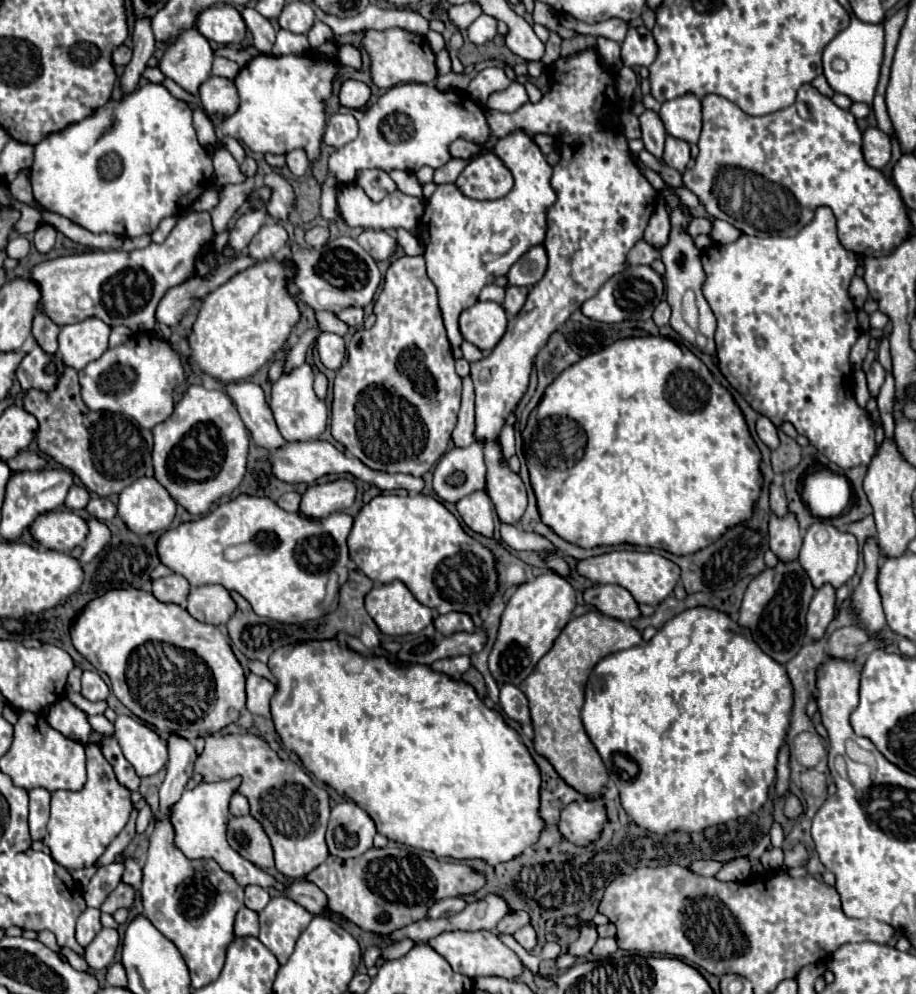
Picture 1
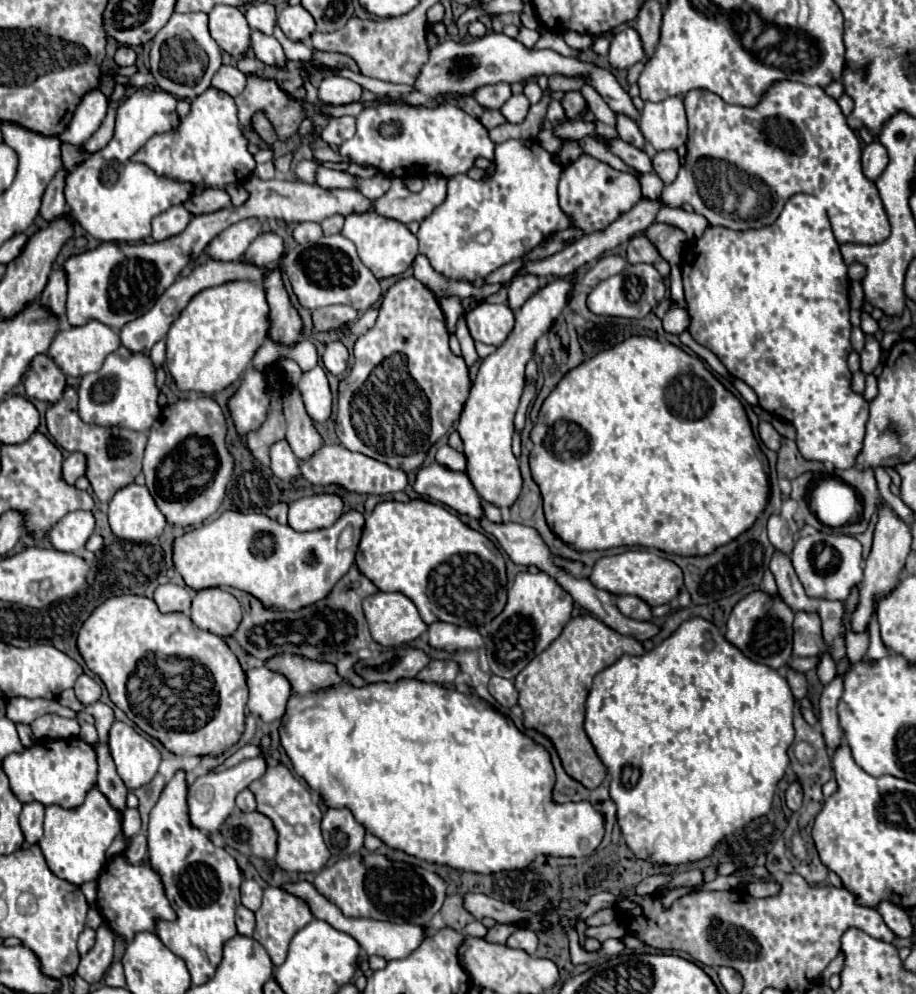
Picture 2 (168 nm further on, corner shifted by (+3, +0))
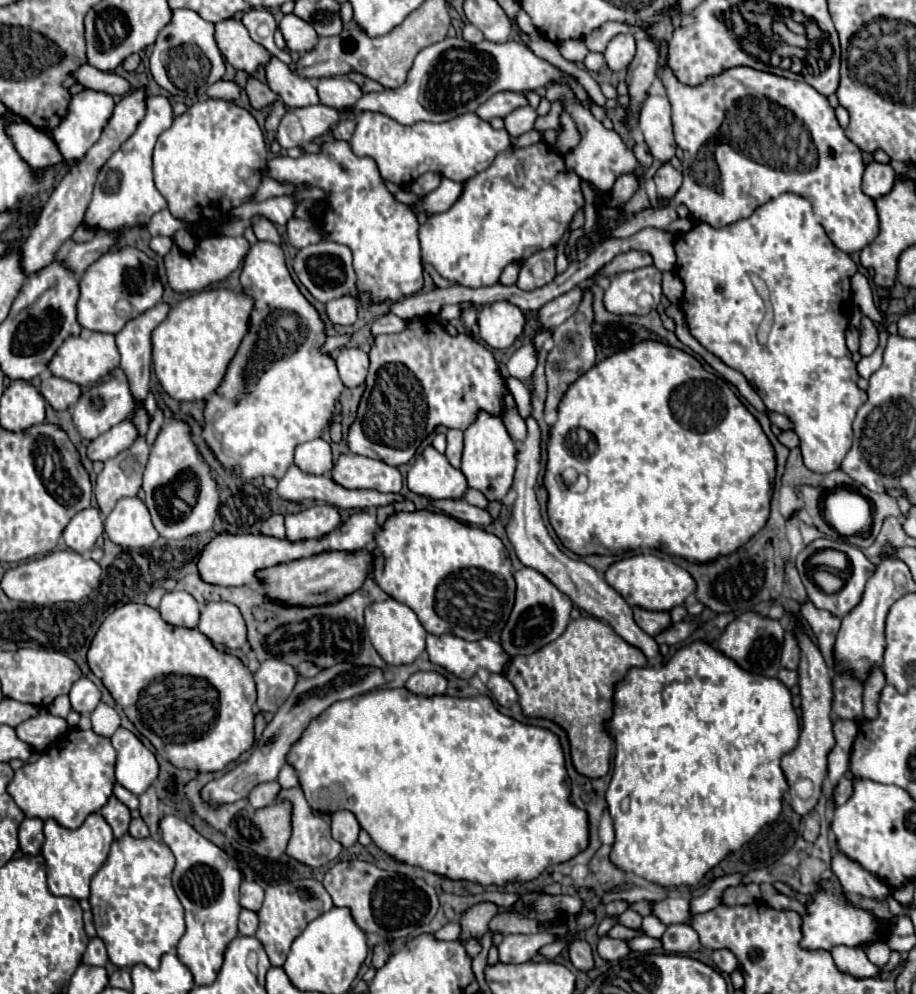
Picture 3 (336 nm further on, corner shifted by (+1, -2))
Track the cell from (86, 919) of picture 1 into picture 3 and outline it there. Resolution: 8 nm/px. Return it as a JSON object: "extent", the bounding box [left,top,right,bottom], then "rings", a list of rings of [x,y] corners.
{"extent":[82,937,108,967],"rings":[[[94,937],[94,939],[88,943],[88,949],[86,949],[84,957],[82,957],[82,963],[94,965],[94,967],[104,967],[104,965],[108,963],[106,947],[104,947],[104,943],[102,943],[98,937]]]}

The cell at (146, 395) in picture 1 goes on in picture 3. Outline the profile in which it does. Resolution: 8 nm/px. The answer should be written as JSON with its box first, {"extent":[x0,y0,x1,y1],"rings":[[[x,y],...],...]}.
{"extent":[72,367,148,441],"rings":[[[118,367],[118,369],[114,369],[114,371],[110,373],[110,379],[108,379],[108,381],[102,381],[102,383],[98,383],[98,385],[94,385],[94,387],[90,387],[90,389],[86,389],[86,391],[82,393],[82,397],[78,399],[78,403],[76,403],[74,411],[72,411],[72,421],[74,421],[74,425],[76,425],[76,429],[78,429],[78,433],[80,433],[84,439],[92,441],[92,439],[96,439],[98,435],[106,433],[110,427],[114,427],[116,423],[120,423],[120,421],[124,421],[126,417],[130,417],[130,415],[136,415],[136,419],[138,419],[138,423],[140,423],[140,433],[146,435],[146,431],[148,431],[146,411],[144,411],[142,405],[140,405],[140,409],[136,407],[136,403],[134,403],[134,399],[132,399],[132,393],[130,393],[130,389],[128,389],[126,377],[124,377],[122,369]]]}

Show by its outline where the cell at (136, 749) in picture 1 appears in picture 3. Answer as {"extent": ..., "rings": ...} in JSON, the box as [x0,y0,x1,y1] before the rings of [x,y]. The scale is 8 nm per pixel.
{"extent":[112,727,158,795],"rings":[[[124,727],[112,735],[112,745],[118,751],[116,781],[134,795],[144,793],[158,777],[158,761],[142,741]]]}

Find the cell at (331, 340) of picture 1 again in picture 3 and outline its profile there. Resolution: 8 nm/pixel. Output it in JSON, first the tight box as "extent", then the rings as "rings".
{"extent":[336,347,368,387],"rings":[[[344,347],[336,359],[342,383],[346,387],[360,387],[366,381],[368,371],[368,355],[356,347]]]}

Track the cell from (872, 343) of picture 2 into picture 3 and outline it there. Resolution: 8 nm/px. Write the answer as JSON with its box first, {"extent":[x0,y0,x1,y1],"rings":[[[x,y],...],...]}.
{"extent":[860,317,878,355],"rings":[[[862,317],[860,323],[860,355],[870,355],[878,345],[878,329],[874,327],[872,319]]]}

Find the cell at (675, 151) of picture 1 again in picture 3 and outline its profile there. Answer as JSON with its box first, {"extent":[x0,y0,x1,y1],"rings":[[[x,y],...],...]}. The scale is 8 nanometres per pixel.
{"extent":[654,163,682,201],"rings":[[[664,163],[656,175],[654,175],[654,183],[656,183],[656,193],[658,199],[662,201],[672,201],[672,197],[676,195],[676,191],[682,185],[682,173],[676,171],[670,163]]]}

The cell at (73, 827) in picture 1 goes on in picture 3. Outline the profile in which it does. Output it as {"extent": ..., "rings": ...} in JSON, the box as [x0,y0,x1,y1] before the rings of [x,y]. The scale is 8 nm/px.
{"extent":[42,813,114,899],"rings":[[[92,813],[82,827],[78,829],[64,829],[54,819],[44,821],[44,845],[42,845],[42,857],[46,861],[46,873],[48,873],[48,889],[52,895],[72,897],[72,899],[88,899],[90,895],[90,881],[94,873],[106,863],[110,845],[114,841],[110,825],[102,819],[100,813]]]}

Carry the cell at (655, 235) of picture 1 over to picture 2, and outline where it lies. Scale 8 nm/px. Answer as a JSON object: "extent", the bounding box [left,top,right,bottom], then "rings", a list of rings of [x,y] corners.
{"extent":[626,233,660,263],"rings":[[[638,233],[630,239],[626,257],[630,263],[654,263],[660,257],[660,253],[656,253],[656,245],[652,245],[652,241],[644,237],[644,233]]]}

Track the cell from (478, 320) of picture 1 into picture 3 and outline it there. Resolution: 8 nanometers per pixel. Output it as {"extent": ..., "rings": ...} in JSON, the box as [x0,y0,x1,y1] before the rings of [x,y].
{"extent":[478,301,526,349],"rings":[[[506,301],[484,305],[478,317],[480,337],[492,349],[510,347],[514,339],[524,331],[524,325],[526,325],[526,317],[522,309]]]}

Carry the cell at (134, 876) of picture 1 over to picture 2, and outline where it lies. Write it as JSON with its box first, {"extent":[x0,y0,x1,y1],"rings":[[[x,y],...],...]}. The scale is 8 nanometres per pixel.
{"extent":[126,835,148,865],"rings":[[[136,835],[132,837],[130,847],[126,849],[126,861],[132,865],[144,865],[146,857],[148,857],[148,849],[146,849],[146,837],[144,835]]]}

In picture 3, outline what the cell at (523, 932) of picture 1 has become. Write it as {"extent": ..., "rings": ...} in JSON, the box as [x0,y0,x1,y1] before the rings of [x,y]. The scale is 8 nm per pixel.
{"extent":[498,931,558,963],"rings":[[[540,931],[536,935],[504,935],[504,941],[498,945],[500,963],[526,963],[532,961],[540,947],[554,943],[558,935]]]}

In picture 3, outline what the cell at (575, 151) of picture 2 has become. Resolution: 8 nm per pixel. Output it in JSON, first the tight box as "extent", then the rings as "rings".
{"extent":[546,81,638,191],"rings":[[[556,81],[556,83],[552,83],[552,85],[546,89],[546,99],[548,99],[550,103],[560,101],[560,103],[562,103],[562,109],[574,119],[576,129],[578,129],[578,133],[580,133],[580,143],[578,143],[578,147],[576,147],[570,155],[566,155],[566,167],[568,167],[568,171],[574,171],[580,179],[586,179],[586,181],[592,183],[598,191],[608,191],[608,187],[614,185],[614,181],[618,179],[618,175],[630,173],[630,171],[638,165],[638,161],[634,159],[634,153],[622,143],[620,135],[614,133],[614,131],[604,129],[604,125],[594,119],[594,115],[590,113],[590,109],[586,109],[586,107],[574,97],[574,91],[572,91],[572,87],[570,87],[566,81]]]}

